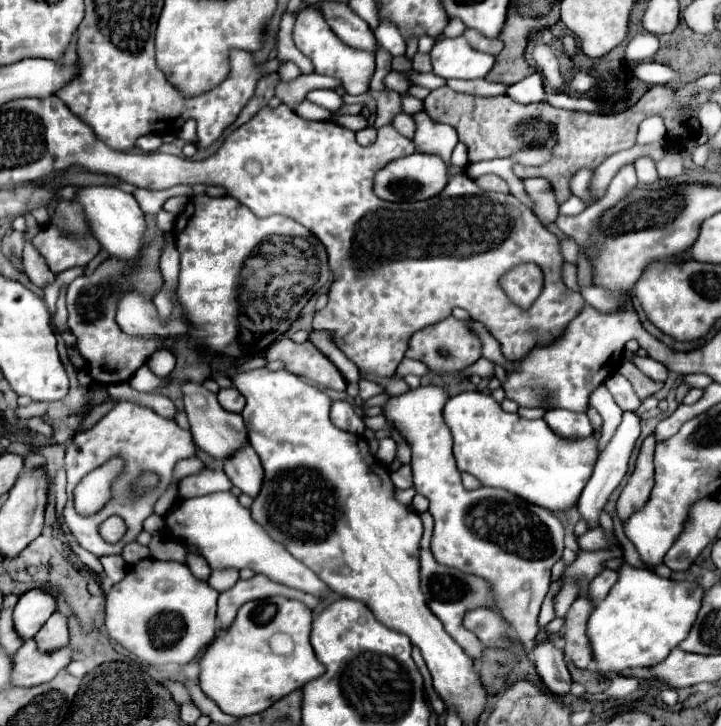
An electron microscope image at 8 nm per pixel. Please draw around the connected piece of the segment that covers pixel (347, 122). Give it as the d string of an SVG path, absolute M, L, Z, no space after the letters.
M344 115L344 117L332 117L334 123L346 127L346 129L352 129L352 131L360 131L364 127L368 127L368 119L364 115Z

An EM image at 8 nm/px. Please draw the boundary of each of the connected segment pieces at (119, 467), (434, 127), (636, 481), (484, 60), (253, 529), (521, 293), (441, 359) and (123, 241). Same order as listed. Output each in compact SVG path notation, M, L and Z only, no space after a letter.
M112 457L102 467L88 473L74 489L78 515L96 515L112 497L112 483L124 473L124 459Z
M416 113L412 117L414 117L416 125L418 125L416 127L416 137L414 137L416 149L418 151L426 151L426 153L440 155L442 159L446 159L446 163L448 163L448 167L450 167L452 173L464 173L464 169L450 165L452 149L458 143L458 137L456 137L454 127L438 125L426 113Z
M652 433L642 441L634 471L632 471L626 487L620 493L616 509L618 509L618 515L622 521L626 517L630 517L634 511L638 511L650 497L650 491L654 485L654 465L652 465L654 445L656 445L656 439Z
M464 35L454 39L438 41L432 51L434 73L444 79L478 79L484 77L492 67L496 57L476 51L470 47Z
M230 491L226 493L210 493L202 497L184 499L172 505L170 513L176 511L176 539L186 547L196 547L198 555L202 555L212 569L252 569L254 573L262 573L272 581L282 585L302 589L314 595L328 595L326 583L322 583L304 563L294 559L280 543L274 543L258 523L250 517L250 509L238 503Z
M524 263L522 267L514 267L502 277L502 289L510 295L513 303L522 309L528 309L540 295L544 285L544 277L540 267L534 263Z
M450 315L440 323L434 323L416 331L408 343L406 357L426 363L432 373L458 373L482 357L482 341L472 331L470 323L458 321L456 317Z
M82 187L76 195L78 203L82 203L86 211L86 219L90 219L92 235L100 241L102 249L108 251L108 255L114 255L124 261L136 259L144 249L144 233L146 233L146 219L136 203L136 199L130 193L124 193L114 187Z

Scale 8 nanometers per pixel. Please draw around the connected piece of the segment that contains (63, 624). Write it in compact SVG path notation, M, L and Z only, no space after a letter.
M54 613L46 625L34 635L38 647L42 647L42 651L52 651L54 647L66 647L70 641L70 633L68 633L68 615L64 613Z

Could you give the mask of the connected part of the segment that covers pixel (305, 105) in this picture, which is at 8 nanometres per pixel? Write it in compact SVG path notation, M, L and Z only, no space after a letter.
M302 101L300 107L296 109L296 113L306 119L330 119L332 117L332 111L320 107L320 105L314 105L310 101Z

